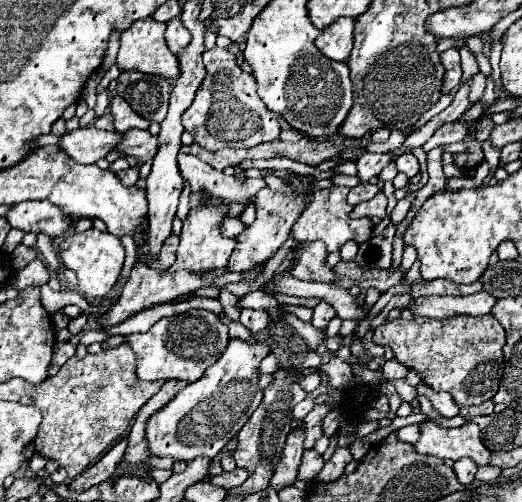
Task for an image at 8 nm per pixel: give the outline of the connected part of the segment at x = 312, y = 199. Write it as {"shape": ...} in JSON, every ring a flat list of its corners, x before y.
{"shape":[[331,186,325,190,311,190,307,194,307,204,303,208,303,212,299,214,297,222,291,228,291,234,295,238,295,242,309,242,309,240,321,240,327,246,327,252,339,252,339,248,347,242,347,240,355,240,355,242,365,242,371,238,371,220,369,218,361,218,361,220,351,220,349,212,351,206,347,204,347,192,349,188,341,188,341,186]]}

